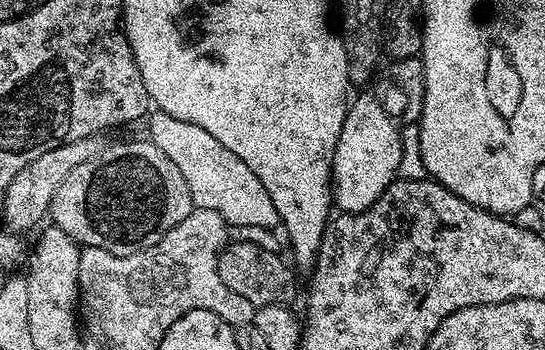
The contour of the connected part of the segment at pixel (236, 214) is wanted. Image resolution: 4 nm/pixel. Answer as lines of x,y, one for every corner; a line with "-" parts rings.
156,110
150,114
149,121
149,141
157,145
161,153
165,155
177,169
181,170
181,175
189,185
189,193
192,206
194,208
211,209
219,212
228,226
259,226
265,229
273,229
278,226
279,214
273,207
273,201
269,198
260,178
235,153
226,149
217,137
212,137
205,129
198,128
192,122
180,121
171,114

